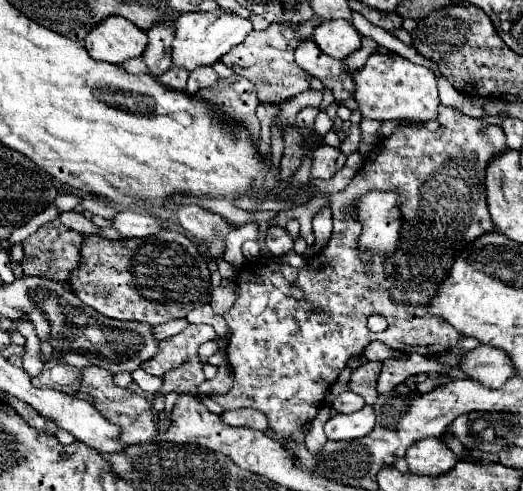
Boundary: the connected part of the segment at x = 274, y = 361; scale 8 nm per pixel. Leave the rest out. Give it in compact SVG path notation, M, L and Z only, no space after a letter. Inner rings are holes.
M440 106L438 122L440 128L436 132L430 132L424 126L398 126L392 136L380 140L376 150L366 156L362 168L350 180L350 184L342 192L330 194L330 208L334 218L332 238L328 240L326 248L312 258L312 262L306 262L298 270L296 286L304 292L304 300L298 302L290 296L290 284L284 280L280 270L258 264L258 260L248 262L238 272L238 298L234 306L224 314L224 320L232 332L226 354L228 362L232 364L234 386L228 394L210 396L224 410L256 408L268 416L270 428L278 438L290 438L316 416L328 388L344 370L346 362L356 354L362 354L370 342L380 340L398 352L422 356L436 356L460 344L464 336L446 324L440 316L432 316L428 312L428 304L438 294L438 284L448 276L458 250L476 238L494 232L486 204L484 176L488 164L506 150L506 140L500 126L488 126L484 120L470 118L454 108ZM372 190L398 192L402 230L398 248L392 256L376 256L370 266L364 266L358 254L358 236L362 224L356 220L356 200ZM310 304L318 306L320 312L312 312ZM370 314L384 316L388 320L388 328L380 334L370 332L366 326Z

